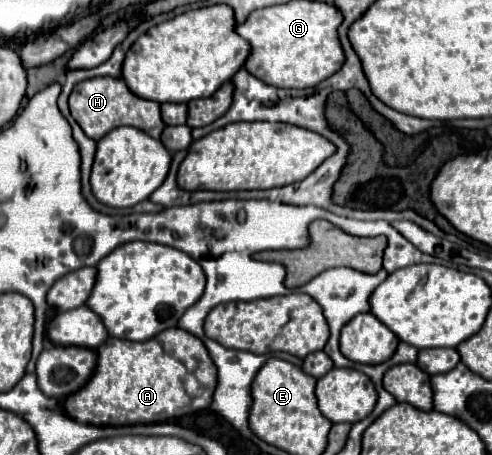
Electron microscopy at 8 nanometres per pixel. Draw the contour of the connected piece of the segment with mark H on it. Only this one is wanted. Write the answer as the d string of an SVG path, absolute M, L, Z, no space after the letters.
M98 77L98 79L88 79L78 83L70 93L70 113L76 119L76 123L82 127L82 131L94 141L100 141L108 131L122 125L136 127L146 135L160 139L160 133L166 127L162 123L158 103L136 97L134 93L130 93L130 89L122 79L114 79L114 77Z

